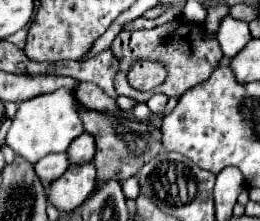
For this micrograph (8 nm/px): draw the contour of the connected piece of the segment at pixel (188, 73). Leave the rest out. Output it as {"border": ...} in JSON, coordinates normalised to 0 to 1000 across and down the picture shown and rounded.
{"border":[[[662,90],[662,100],[608,118],[608,127],[585,127],[585,136],[515,136],[515,145],[469,136],[438,172],[423,226],[431,226],[438,262],[454,271],[454,326],[438,344],[438,398],[462,434],[508,443],[508,389],[485,362],[485,326],[508,299],[508,271],[531,271],[531,262],[615,271],[654,308],[638,371],[600,389],[577,416],[523,416],[523,434],[531,434],[531,443],[515,443],[523,462],[569,462],[569,443],[585,425],[608,425],[608,416],[638,425],[646,443],[692,443],[731,398],[792,371],[808,353],[808,335],[838,308],[846,262],[862,253],[846,226],[846,199],[831,181],[831,154],[792,145],[769,109],[723,109],[708,90]]]}

